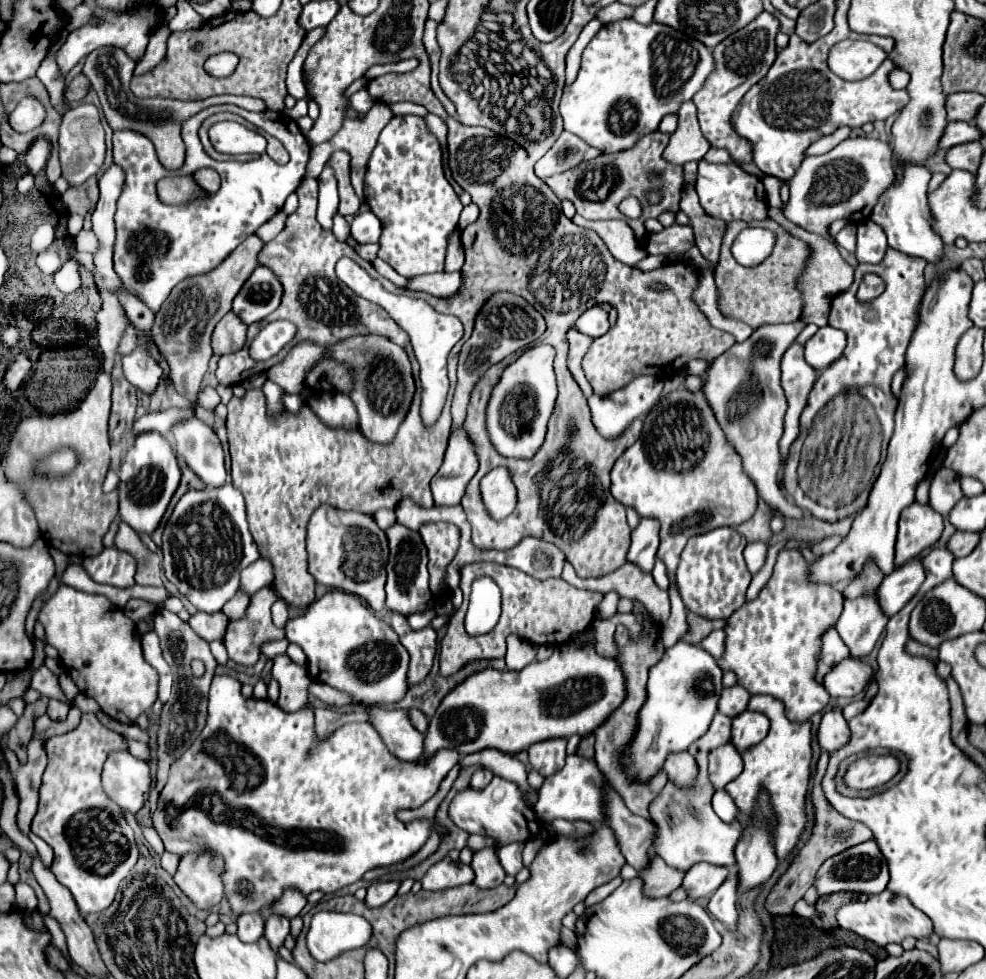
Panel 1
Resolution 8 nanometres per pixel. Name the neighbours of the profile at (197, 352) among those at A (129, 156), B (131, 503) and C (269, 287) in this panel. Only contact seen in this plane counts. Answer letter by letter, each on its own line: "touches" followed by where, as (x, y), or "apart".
A: touches (202, 272)
B: apart
C: touches (241, 287)

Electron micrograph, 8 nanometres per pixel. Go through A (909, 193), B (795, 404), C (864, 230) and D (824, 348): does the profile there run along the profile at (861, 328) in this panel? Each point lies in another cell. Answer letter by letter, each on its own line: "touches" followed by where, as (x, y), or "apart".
A: touches (908, 254)
B: touches (810, 392)
C: touches (878, 262)
D: touches (844, 348)

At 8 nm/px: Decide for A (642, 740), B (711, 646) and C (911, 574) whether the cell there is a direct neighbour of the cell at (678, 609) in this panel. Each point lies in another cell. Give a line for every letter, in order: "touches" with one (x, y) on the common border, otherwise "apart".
A: touches (673, 645)
B: apart
C: apart

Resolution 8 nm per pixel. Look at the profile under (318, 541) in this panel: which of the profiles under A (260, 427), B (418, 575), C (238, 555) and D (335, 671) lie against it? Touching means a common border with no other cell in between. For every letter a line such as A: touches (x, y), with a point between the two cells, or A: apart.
A: touches (333, 507)
B: touches (387, 546)
C: apart
D: touches (357, 595)

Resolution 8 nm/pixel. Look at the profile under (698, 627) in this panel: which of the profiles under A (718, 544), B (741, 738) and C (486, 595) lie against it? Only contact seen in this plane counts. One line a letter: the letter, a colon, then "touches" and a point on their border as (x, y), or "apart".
A: touches (705, 617)
B: apart
C: apart

